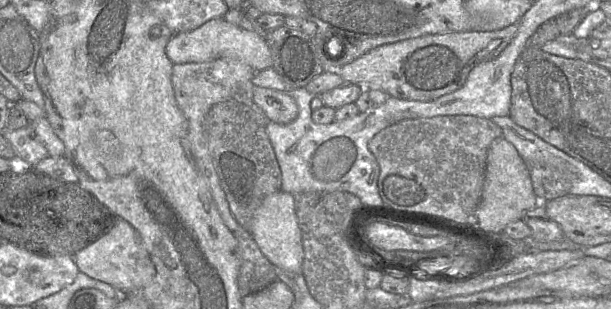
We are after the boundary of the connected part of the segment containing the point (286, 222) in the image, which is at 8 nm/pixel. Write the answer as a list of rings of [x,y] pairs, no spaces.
[[[279,190],[266,196],[253,215],[250,233],[262,253],[274,266],[301,273],[304,250],[295,212],[295,195]]]

